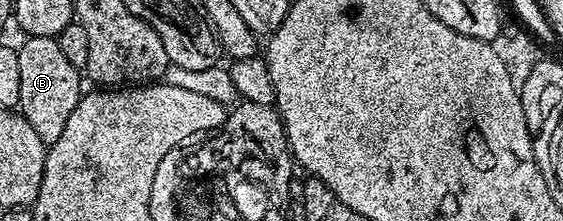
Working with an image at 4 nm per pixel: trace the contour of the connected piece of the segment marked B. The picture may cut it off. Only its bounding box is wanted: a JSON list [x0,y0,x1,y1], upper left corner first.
[16,36,83,147]

